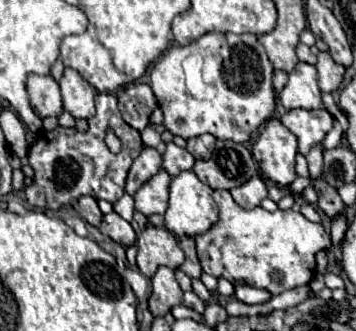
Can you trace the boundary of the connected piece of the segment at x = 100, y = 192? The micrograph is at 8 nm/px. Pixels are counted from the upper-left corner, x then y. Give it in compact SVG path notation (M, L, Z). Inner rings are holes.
M98 93L95 104L95 117L89 119L89 129L85 133L77 129L57 127L41 135L37 143L29 149L27 157L31 167L35 169L35 183L25 187L25 197L31 207L61 209L65 205L75 205L77 199L83 195L93 195L95 199L105 199L109 203L115 203L125 193L127 171L133 163L133 157L137 157L145 145L141 141L141 135L121 119L115 95ZM107 127L111 127L123 143L123 151L119 155L113 155L103 143Z

